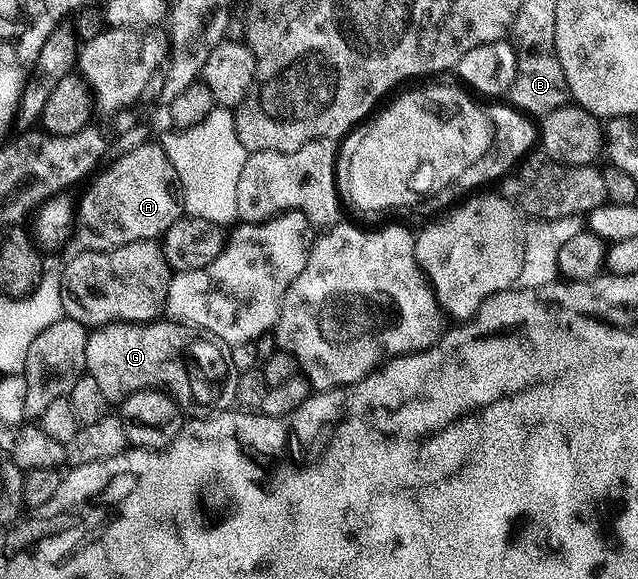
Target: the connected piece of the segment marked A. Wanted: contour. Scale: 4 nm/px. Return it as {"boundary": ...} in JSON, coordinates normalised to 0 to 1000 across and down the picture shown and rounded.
{"boundary":[[[232,247],[201,264],[188,264],[179,275],[182,278],[174,287],[169,283],[147,301],[146,311],[135,321],[138,326],[132,330],[130,342],[121,347],[122,380],[130,380],[132,392],[150,402],[161,415],[157,418],[168,427],[254,411],[255,402],[265,399],[265,392],[271,392],[271,385],[277,385],[277,378],[290,368],[281,311],[271,282],[265,282],[265,268],[259,268],[254,249]]]}

